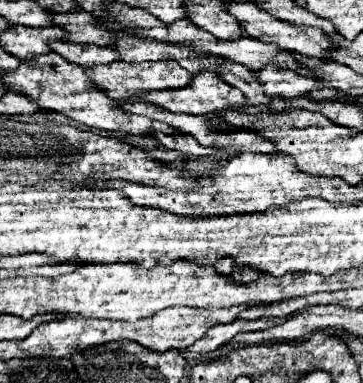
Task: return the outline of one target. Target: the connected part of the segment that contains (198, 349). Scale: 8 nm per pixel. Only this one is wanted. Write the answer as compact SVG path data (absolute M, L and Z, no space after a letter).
M258 318L258 320L236 320L236 322L230 322L230 324L222 324L222 326L216 326L212 330L208 330L208 334L204 338L200 338L200 342L196 342L196 344L184 348L184 350L196 352L196 354L208 354L214 348L218 348L220 344L230 342L236 336L236 332L262 330L262 328L272 326L274 322L276 322L274 318Z

